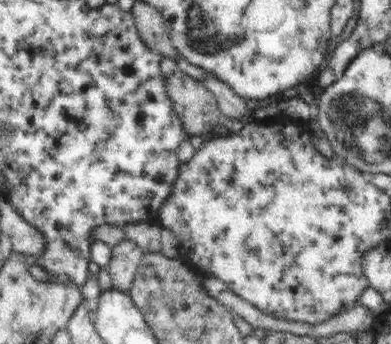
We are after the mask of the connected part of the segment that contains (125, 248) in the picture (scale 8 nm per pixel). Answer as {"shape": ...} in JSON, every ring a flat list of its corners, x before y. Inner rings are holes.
{"shape":[[128,238,114,245,112,250,112,258,108,265,112,286,120,291,128,291,144,252]]}

